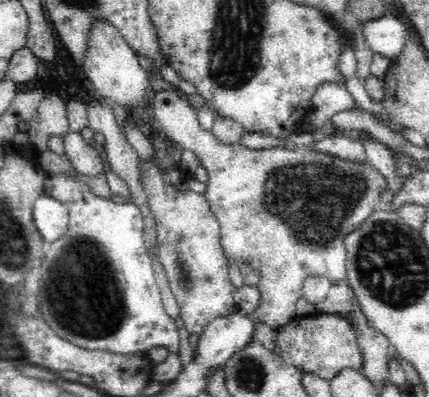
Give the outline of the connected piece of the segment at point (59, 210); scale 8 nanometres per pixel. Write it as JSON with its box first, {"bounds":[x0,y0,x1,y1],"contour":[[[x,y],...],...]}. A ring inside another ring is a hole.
{"bounds":[33,194,69,244],"contour":[[[43,194],[35,202],[33,220],[35,220],[35,226],[39,228],[45,244],[51,244],[67,232],[67,228],[69,228],[69,208],[67,208],[67,204]]]}

